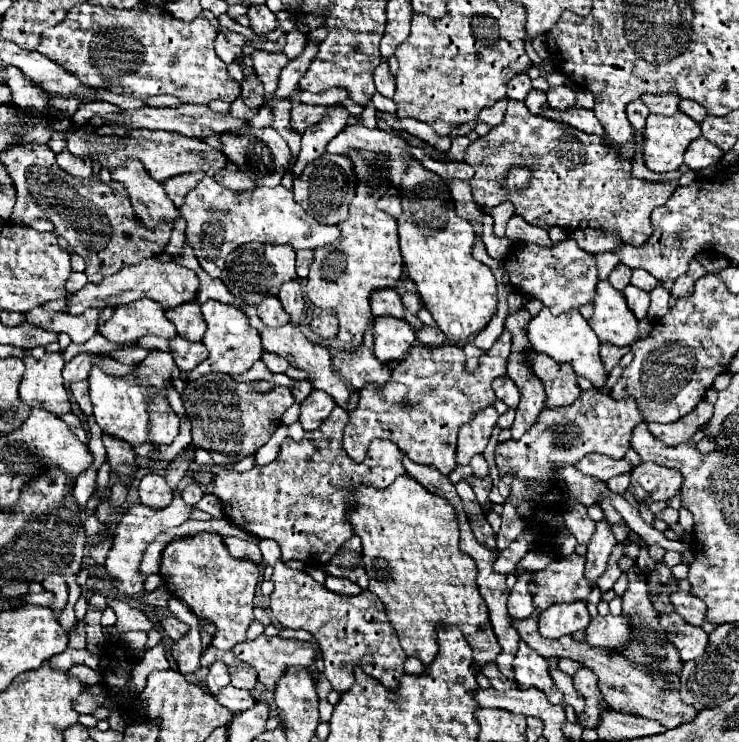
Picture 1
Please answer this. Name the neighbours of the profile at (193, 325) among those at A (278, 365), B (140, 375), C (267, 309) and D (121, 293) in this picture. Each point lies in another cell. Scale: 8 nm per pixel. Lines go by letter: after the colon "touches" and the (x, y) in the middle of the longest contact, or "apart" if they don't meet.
A: apart
B: apart
C: apart
D: touches (180, 304)

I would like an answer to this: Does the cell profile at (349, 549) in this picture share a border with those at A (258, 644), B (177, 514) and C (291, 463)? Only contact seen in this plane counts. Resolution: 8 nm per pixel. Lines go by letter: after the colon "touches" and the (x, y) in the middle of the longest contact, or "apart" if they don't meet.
A: apart
B: apart
C: touches (338, 549)

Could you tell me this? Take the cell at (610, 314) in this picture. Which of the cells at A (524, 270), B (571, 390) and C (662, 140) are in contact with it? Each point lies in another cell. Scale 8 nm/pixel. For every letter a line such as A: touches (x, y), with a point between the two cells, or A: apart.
A: touches (594, 291)
B: apart
C: apart

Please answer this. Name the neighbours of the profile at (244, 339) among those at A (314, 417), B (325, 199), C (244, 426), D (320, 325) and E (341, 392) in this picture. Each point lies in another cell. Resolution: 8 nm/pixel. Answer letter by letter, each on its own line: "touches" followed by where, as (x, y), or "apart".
A: apart
B: apart
C: touches (208, 373)
D: apart
E: touches (253, 326)

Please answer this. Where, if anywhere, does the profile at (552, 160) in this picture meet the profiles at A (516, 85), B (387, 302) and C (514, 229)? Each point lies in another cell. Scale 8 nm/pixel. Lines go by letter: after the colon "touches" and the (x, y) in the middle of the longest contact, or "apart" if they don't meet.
A: touches (516, 99)
B: apart
C: touches (530, 223)

